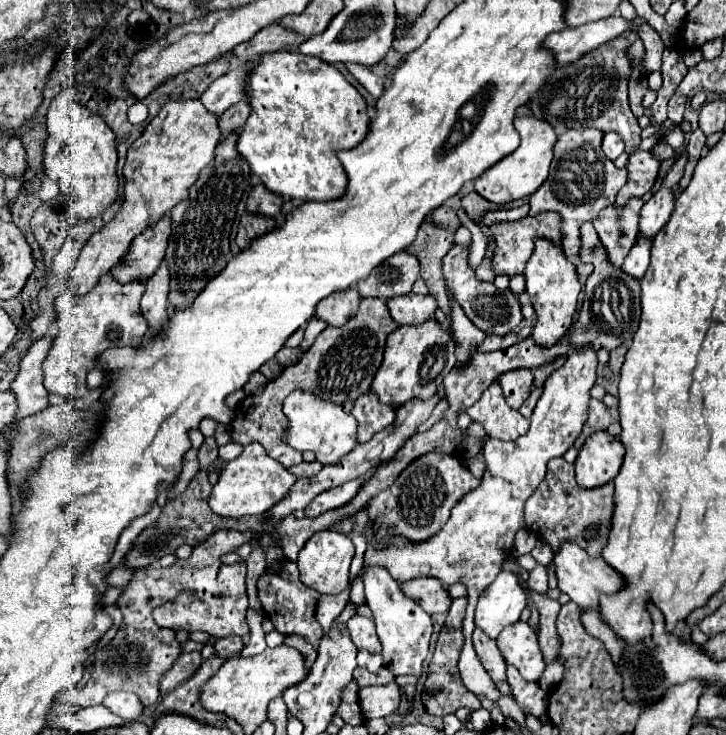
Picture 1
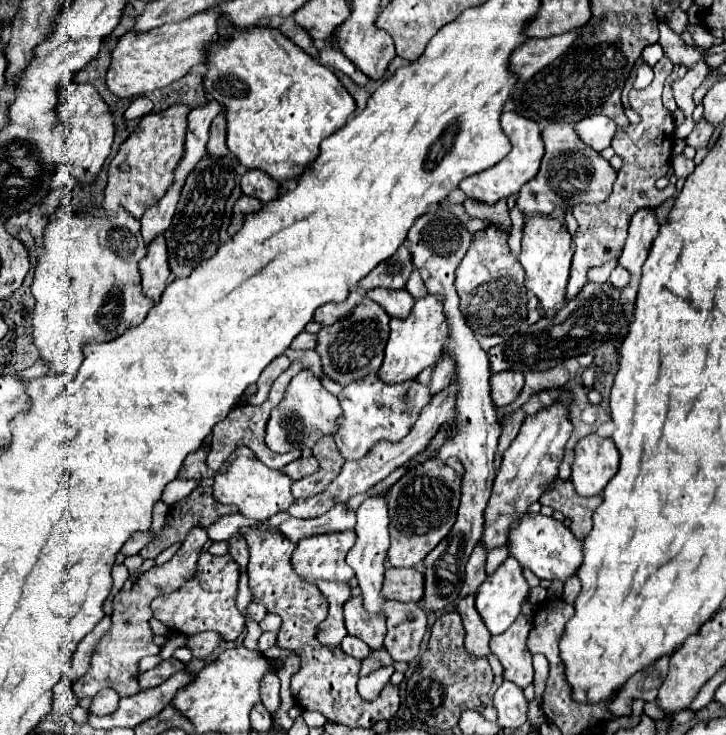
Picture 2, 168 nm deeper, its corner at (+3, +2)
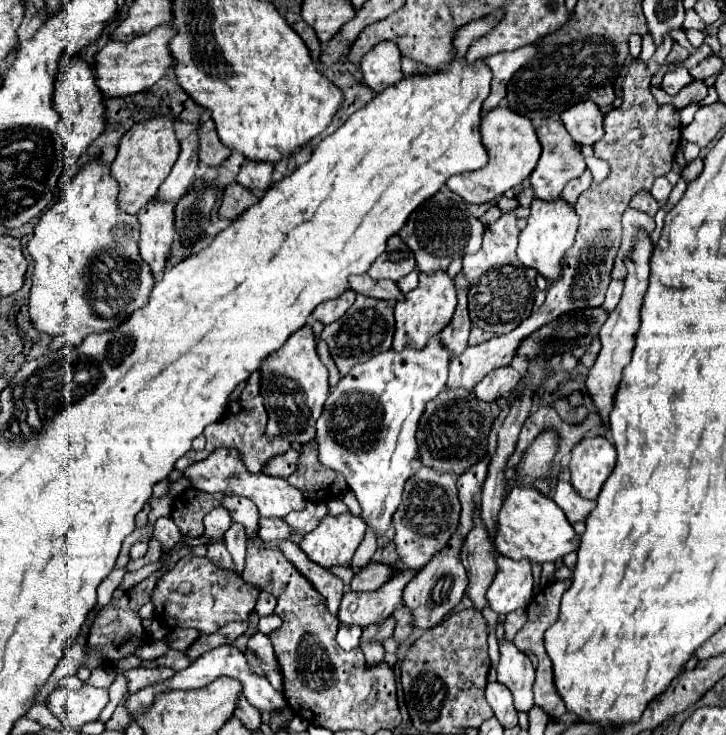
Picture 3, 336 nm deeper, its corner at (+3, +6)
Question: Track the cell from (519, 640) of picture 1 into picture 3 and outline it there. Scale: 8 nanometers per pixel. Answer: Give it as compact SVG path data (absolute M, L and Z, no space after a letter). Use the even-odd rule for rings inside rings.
M499 640L499 652L501 660L497 666L497 680L505 684L513 692L513 702L517 710L531 710L533 696L531 696L531 684L535 680L535 668L527 654L523 654L519 648L515 648L509 640Z

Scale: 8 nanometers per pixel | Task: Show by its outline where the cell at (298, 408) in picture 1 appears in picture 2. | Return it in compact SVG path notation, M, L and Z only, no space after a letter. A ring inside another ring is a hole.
M303 368L299 374L291 378L281 402L271 410L265 428L265 444L277 454L283 454L293 448L297 450L313 448L321 436L335 432L337 416L339 416L339 400L323 388L317 374L313 374L309 368Z

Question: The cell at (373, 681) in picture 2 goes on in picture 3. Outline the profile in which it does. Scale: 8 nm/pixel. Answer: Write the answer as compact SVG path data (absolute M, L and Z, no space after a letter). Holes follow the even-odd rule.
M365 642L361 644L363 654L367 656L367 668L371 668L371 664L379 664L379 660L385 660L385 648L379 642Z

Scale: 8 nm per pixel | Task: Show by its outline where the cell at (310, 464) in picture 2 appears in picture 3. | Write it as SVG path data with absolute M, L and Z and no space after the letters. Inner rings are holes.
M289 450L289 452L269 460L269 464L263 468L263 472L271 474L271 476L287 478L287 476L291 476L291 472L295 472L295 464L299 464L299 452L297 450Z

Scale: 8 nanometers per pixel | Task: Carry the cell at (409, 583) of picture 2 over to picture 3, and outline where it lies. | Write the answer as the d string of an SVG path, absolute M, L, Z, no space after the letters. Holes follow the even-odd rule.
M371 562L359 574L353 576L351 590L357 590L357 592L373 592L373 590L379 590L383 584L387 584L387 580L391 580L391 576L395 572L399 572L397 564L391 566L391 564Z

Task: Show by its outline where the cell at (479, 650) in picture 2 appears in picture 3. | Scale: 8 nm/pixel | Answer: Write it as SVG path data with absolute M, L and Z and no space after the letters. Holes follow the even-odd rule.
M479 508L475 512L475 526L463 544L461 562L469 578L467 596L473 602L475 610L481 612L487 606L485 592L495 576L495 546L479 518Z

